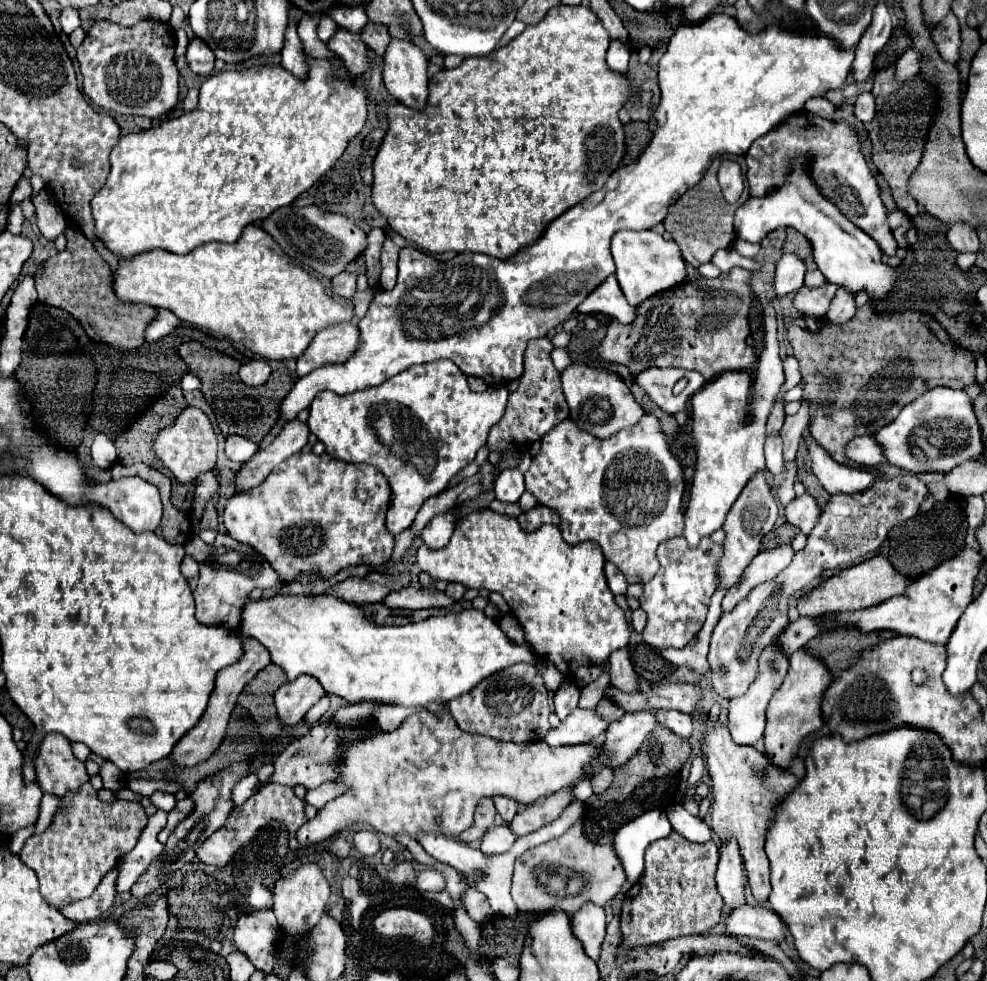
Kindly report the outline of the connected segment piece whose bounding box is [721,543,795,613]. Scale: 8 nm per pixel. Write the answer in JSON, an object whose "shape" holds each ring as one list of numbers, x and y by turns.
{"shape":[[787,543,787,545,779,545,779,547,771,549,771,551,761,551,761,553,749,563,749,567,745,569,741,581,727,591,727,595,725,595,723,603,721,603,723,613,731,611,743,597,747,597,747,593,749,593,753,587,757,587,757,585,761,585,761,583,773,579,777,573,781,573,781,571,791,563,793,553,795,553,795,551,793,551,793,547,791,547,789,543]]}

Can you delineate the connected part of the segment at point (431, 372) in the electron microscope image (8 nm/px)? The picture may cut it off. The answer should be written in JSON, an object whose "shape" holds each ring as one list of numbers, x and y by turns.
{"shape":[[431,361,409,367,407,371,391,377,379,387,369,391,357,391,351,395,335,395,333,391,321,391,311,407,307,425,311,433,325,443,327,453,347,463,367,463,377,467,391,485,391,503,387,509,387,529,393,535,405,531,425,499,439,495,447,489,451,477,475,459,475,453,485,445,489,429,503,417,507,405,507,387,489,387,487,393,473,393,467,385,467,377,451,361]]}

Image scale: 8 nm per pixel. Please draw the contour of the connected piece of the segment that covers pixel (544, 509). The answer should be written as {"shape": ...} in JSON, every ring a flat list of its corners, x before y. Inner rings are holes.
{"shape":[[535,505,533,509,529,509,529,511,523,511,519,517,517,517,517,521,521,523,521,527,525,529,525,531,533,531,533,529,537,529,539,525,543,525,543,523,553,523,553,525,557,525,559,523,559,515,555,513,555,511,551,511,547,505]]}

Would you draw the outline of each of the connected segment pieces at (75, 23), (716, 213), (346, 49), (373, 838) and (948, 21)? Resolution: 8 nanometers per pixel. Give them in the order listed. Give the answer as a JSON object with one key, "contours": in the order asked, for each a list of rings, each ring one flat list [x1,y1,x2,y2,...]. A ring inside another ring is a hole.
{"contours":[[[69,7,69,9,63,9,61,13,61,29,65,33,71,33,73,29,77,29,81,25,81,19,79,19,79,9,77,7]],[[715,159,715,163,707,169,705,177,699,181,699,185,685,191,669,207,667,219,663,221,665,229,673,235,673,241,681,247,681,253,683,253,685,261,693,267,699,267,701,263,707,263,717,249,729,247,731,241,735,239,733,215,735,215,735,209,739,207,739,203,729,205,725,201,723,193,721,193,721,187,719,187,719,181,717,181,719,165,721,165,721,159]],[[337,27,335,35,329,39,327,47,347,63,347,69,351,71,351,75,359,77,369,69,367,45,361,41,359,35,347,31,345,27]],[[367,829,357,831,357,833,353,835,353,849,357,849,363,857,375,855,375,853,381,849,377,833,375,833,375,831,367,831]],[[947,13,947,17,943,19,943,23,939,23,939,27,931,33,931,39,935,41,939,55,947,63,951,63,951,65,957,65,959,63,961,27,959,27,959,21,955,19,953,13]]]}

